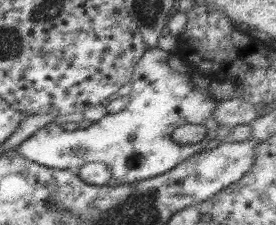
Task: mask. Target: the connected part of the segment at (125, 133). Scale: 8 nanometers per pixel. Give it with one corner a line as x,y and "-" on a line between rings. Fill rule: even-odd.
158,46
146,48
142,57
136,62
132,73
131,89
129,92
129,102
121,111
114,114
105,114
97,122
92,122
89,126
76,130
67,131
62,127
47,123
39,128
34,134
22,141
16,151
26,160
33,161
38,165
43,165
52,169
75,170
85,163
102,162
110,169
110,177
120,181
120,183
134,183
142,181
156,175
160,175
175,165
188,159
191,155
201,151
204,144
215,139
216,130
219,123
211,116
216,107
217,100
210,94
195,88
192,85
189,74
176,73
166,63
169,53
158,48
-
187,123
203,125
207,135
198,144
180,145
171,138
171,133
181,125
-
76,149
84,149
80,155
76,155

